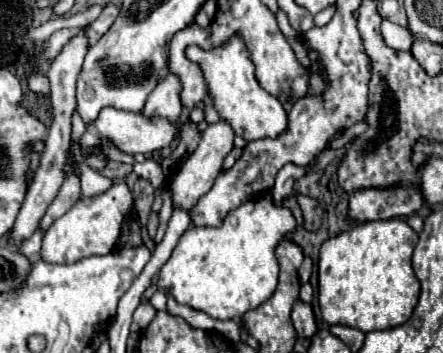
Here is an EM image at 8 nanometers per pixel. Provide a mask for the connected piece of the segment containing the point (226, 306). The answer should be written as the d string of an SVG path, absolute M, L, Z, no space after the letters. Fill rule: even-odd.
M262 194L260 198L248 200L240 204L240 208L228 212L228 216L218 228L212 228L212 226L188 228L178 240L170 260L162 266L158 274L158 288L170 292L180 304L202 310L216 320L238 318L244 312L260 306L276 290L276 280L280 272L278 258L274 256L276 244L280 244L280 240L286 234L292 234L294 230L296 230L296 220L292 212L286 206L274 204L270 194Z

